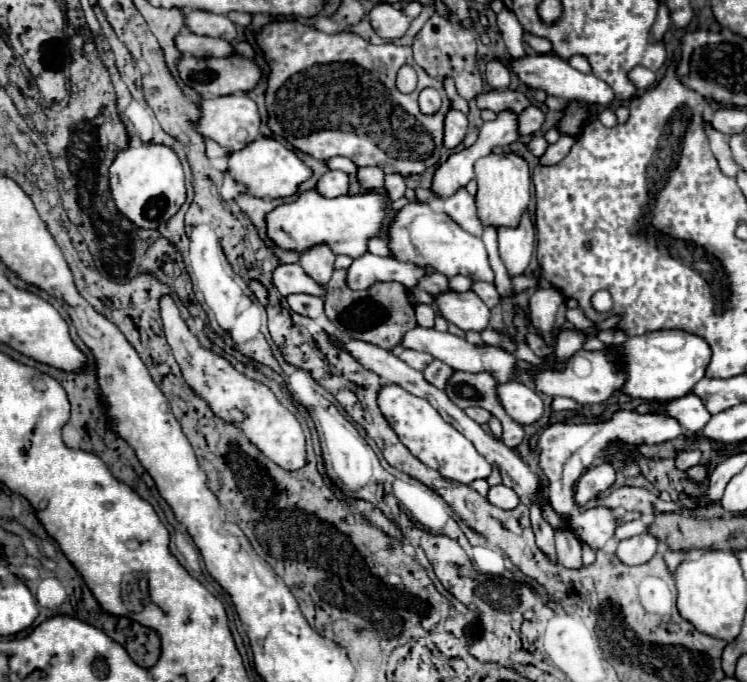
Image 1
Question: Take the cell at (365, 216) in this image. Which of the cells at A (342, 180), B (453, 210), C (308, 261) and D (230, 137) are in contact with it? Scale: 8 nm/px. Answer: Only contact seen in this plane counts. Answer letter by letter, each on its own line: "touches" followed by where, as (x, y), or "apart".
A: touches (329, 197)
B: apart
C: touches (321, 243)
D: apart

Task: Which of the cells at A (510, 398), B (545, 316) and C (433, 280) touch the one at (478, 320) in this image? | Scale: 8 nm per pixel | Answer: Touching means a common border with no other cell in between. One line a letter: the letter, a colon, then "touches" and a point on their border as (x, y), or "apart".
A: apart
B: apart
C: touches (443, 292)

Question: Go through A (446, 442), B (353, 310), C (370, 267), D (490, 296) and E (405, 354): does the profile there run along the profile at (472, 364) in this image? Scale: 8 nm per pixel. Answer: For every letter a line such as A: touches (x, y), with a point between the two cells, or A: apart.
A: apart
B: touches (405, 333)
C: apart
D: apart
E: touches (418, 350)

